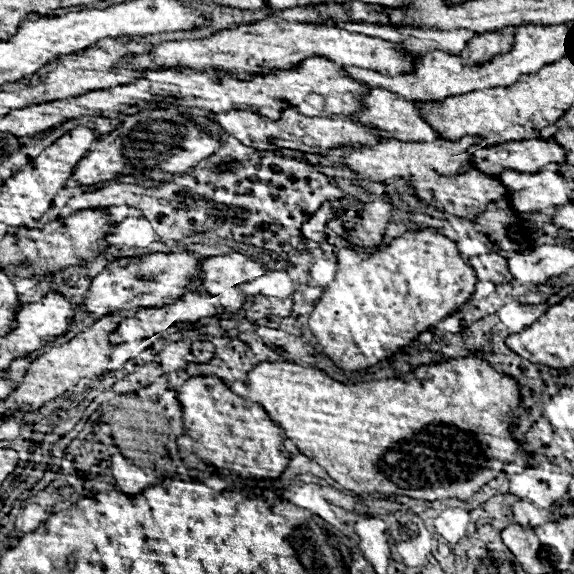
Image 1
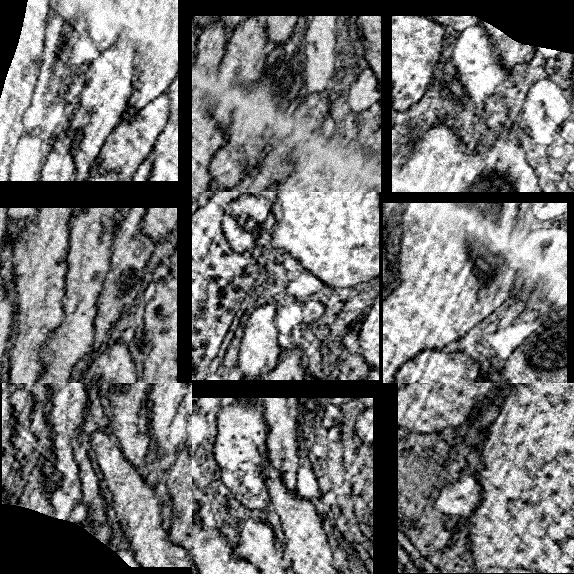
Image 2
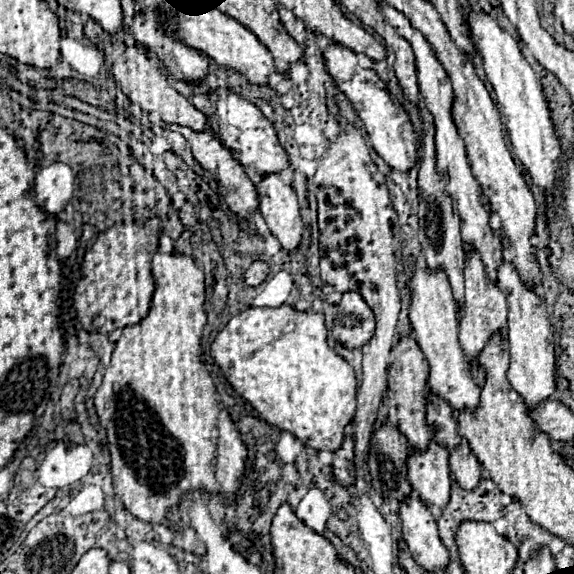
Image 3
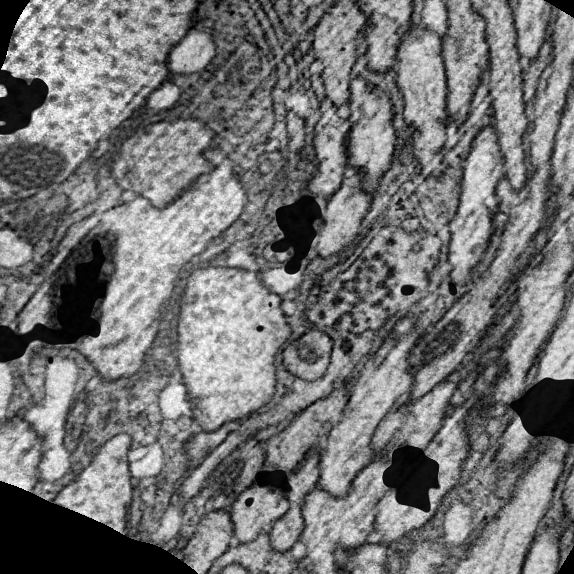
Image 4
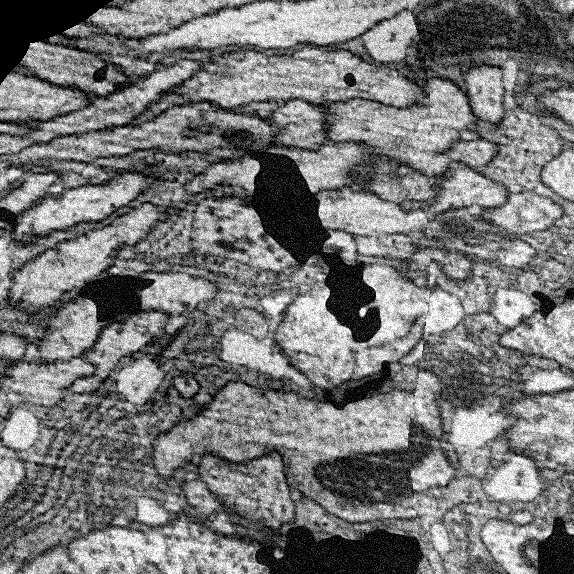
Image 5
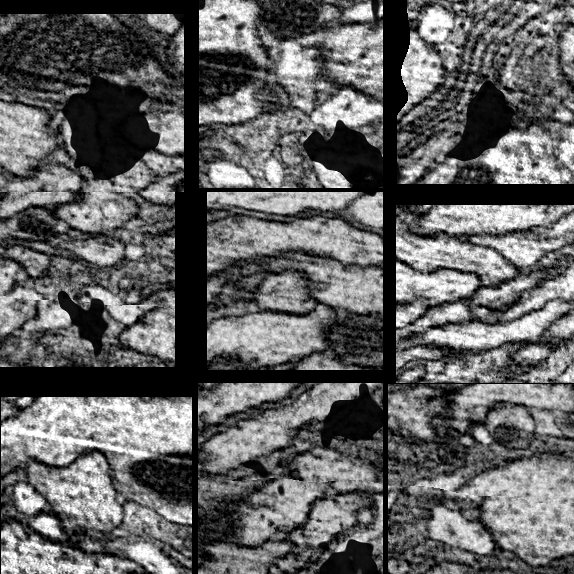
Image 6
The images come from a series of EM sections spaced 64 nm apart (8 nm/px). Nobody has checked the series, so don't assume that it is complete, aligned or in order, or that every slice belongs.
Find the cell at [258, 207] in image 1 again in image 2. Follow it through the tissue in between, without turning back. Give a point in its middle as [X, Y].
[201, 283]

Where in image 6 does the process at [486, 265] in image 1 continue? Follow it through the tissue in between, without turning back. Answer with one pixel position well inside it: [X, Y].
[35, 264]

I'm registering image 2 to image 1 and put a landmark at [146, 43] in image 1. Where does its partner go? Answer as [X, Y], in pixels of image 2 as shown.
[5, 375]

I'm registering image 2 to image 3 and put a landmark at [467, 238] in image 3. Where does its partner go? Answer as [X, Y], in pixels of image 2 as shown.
[98, 262]

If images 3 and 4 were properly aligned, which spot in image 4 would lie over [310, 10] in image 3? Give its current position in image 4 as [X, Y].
[502, 111]

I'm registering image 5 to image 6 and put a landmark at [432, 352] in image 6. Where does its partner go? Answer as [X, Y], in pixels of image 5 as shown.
[54, 162]

